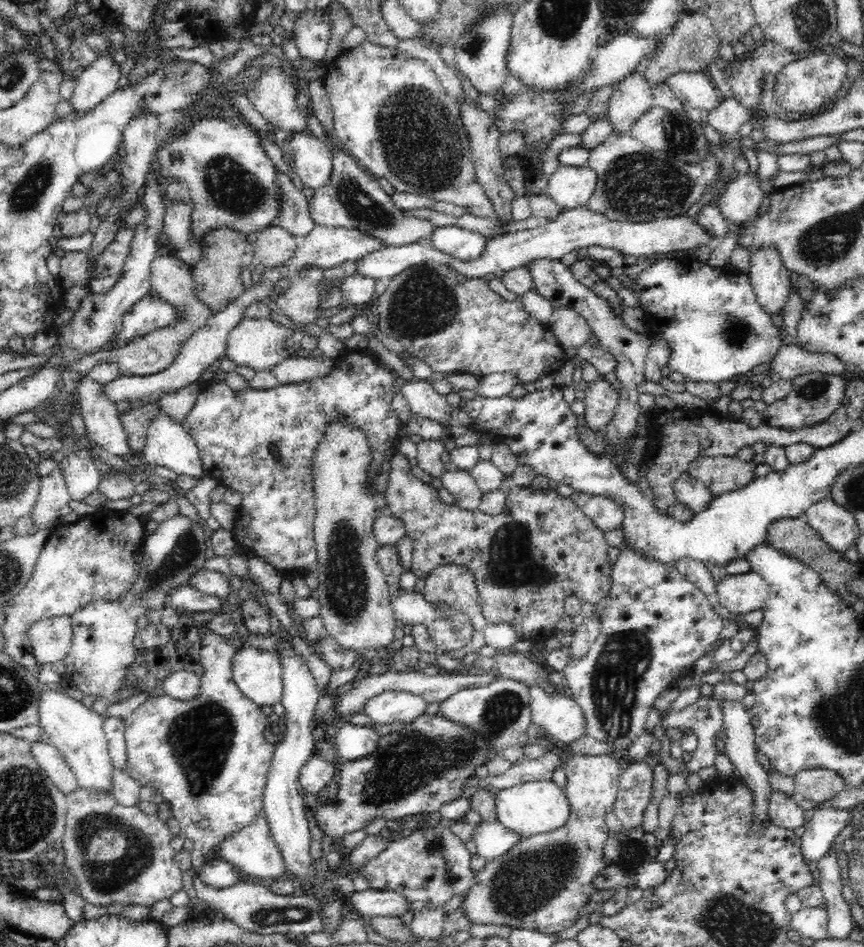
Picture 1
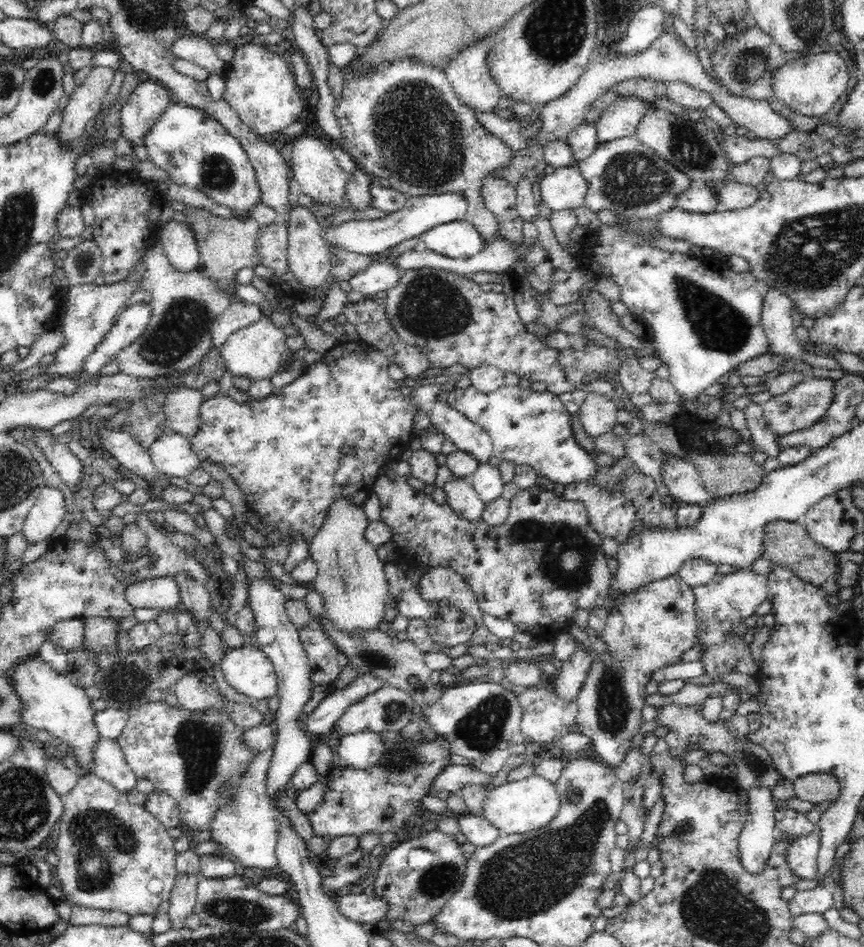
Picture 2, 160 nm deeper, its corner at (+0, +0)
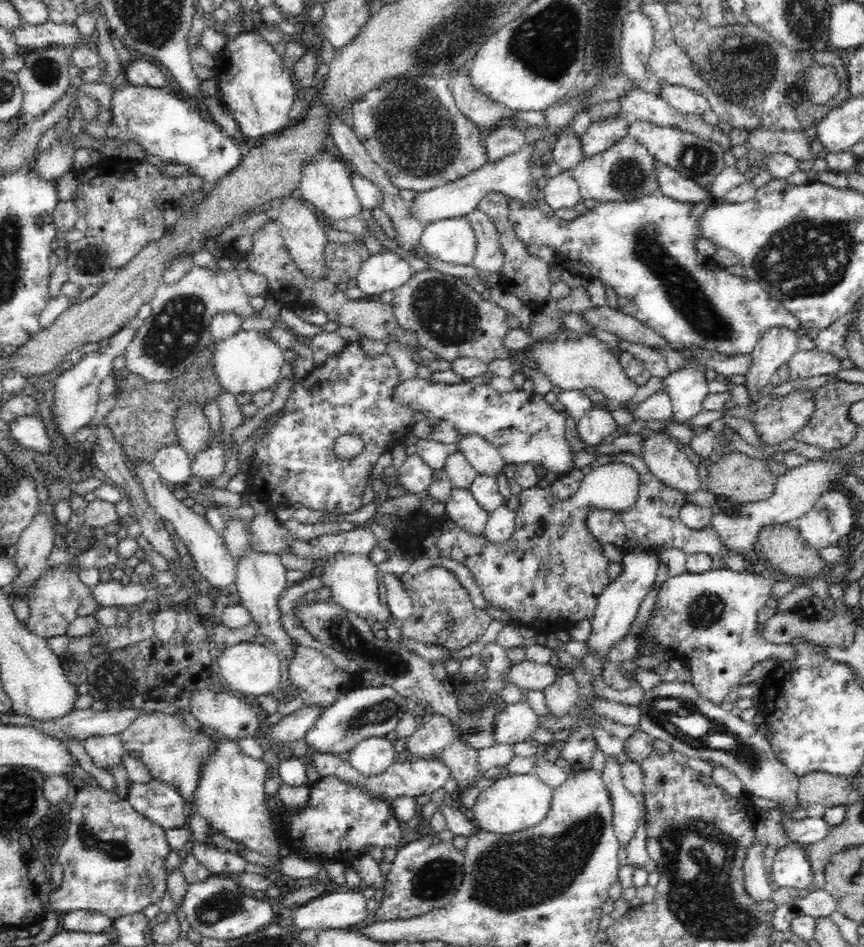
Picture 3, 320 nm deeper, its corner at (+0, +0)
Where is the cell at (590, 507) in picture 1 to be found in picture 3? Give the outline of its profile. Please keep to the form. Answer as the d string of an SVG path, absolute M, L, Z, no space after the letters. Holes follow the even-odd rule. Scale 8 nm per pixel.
M620 452L620 454L608 454L597 456L593 462L584 468L574 466L566 476L558 476L556 480L547 484L552 494L559 500L567 500L577 493L581 481L587 472L597 469L599 466L610 463L624 463L631 466L639 474L639 492L635 504L628 510L622 512L615 511L614 508L594 506L590 509L587 518L587 525L590 534L601 544L614 544L621 548L621 552L645 549L651 545L661 545L662 548L678 548L686 554L702 552L711 555L713 558L723 559L728 568L732 571L748 570L748 562L742 558L741 554L730 552L727 546L718 538L718 533L710 534L706 527L702 530L692 530L686 527L679 518L679 511L687 504L685 494L672 489L658 477L654 476L648 469L646 461L642 456L637 456L632 452Z

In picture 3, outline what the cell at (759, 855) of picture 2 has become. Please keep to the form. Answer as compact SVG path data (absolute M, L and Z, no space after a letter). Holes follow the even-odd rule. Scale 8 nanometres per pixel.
M752 836L752 840L743 865L746 893L753 896L754 900L770 900L773 892L764 867L766 846L760 843L759 838Z

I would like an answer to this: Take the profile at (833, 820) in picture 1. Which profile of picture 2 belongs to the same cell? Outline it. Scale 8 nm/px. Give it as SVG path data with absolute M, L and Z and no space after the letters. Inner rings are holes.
M814 830L812 834L797 836L789 850L789 866L794 875L802 882L817 878L817 856L820 848L820 832Z

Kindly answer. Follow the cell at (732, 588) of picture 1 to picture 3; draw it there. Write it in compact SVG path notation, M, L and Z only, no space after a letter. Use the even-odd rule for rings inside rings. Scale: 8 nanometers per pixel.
M710 569L702 574L684 573L668 578L658 588L656 602L660 612L656 616L656 622L652 631L656 631L657 638L672 653L672 659L682 661L692 676L692 685L700 695L720 705L728 698L728 694L734 694L736 687L740 686L742 678L746 676L754 664L769 659L792 660L796 651L790 643L772 644L762 637L762 630L758 631L758 612L766 606L766 600L770 598L770 592L774 588L775 580L772 577L754 573L752 571L732 571L731 569Z

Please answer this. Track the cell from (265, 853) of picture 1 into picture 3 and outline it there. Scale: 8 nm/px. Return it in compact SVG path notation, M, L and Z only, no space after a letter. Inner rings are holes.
M222 742L216 754L212 754L202 768L196 790L196 812L206 819L210 828L236 845L242 845L246 852L254 851L265 857L279 855L282 843L264 793L264 781L274 775L273 770L261 758L255 759L242 753L238 743Z

